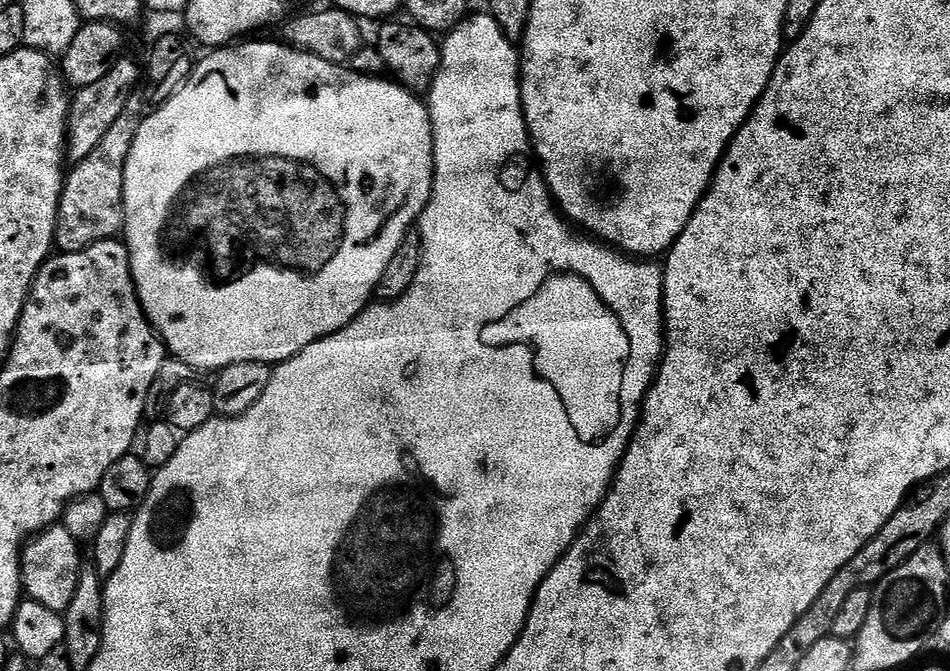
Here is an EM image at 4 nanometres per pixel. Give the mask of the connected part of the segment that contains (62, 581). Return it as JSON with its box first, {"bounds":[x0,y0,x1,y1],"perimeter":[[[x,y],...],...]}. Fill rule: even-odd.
{"bounds":[20,526,82,614],"perimeter":[[[63,526],[46,528],[33,536],[24,545],[20,557],[20,578],[27,599],[42,602],[42,606],[50,606],[50,610],[63,614],[74,599],[74,590],[78,588],[82,571],[80,549],[81,542],[75,540]]]}

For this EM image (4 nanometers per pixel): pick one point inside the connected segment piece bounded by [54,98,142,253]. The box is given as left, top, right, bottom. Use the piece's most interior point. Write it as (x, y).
(91, 209)

